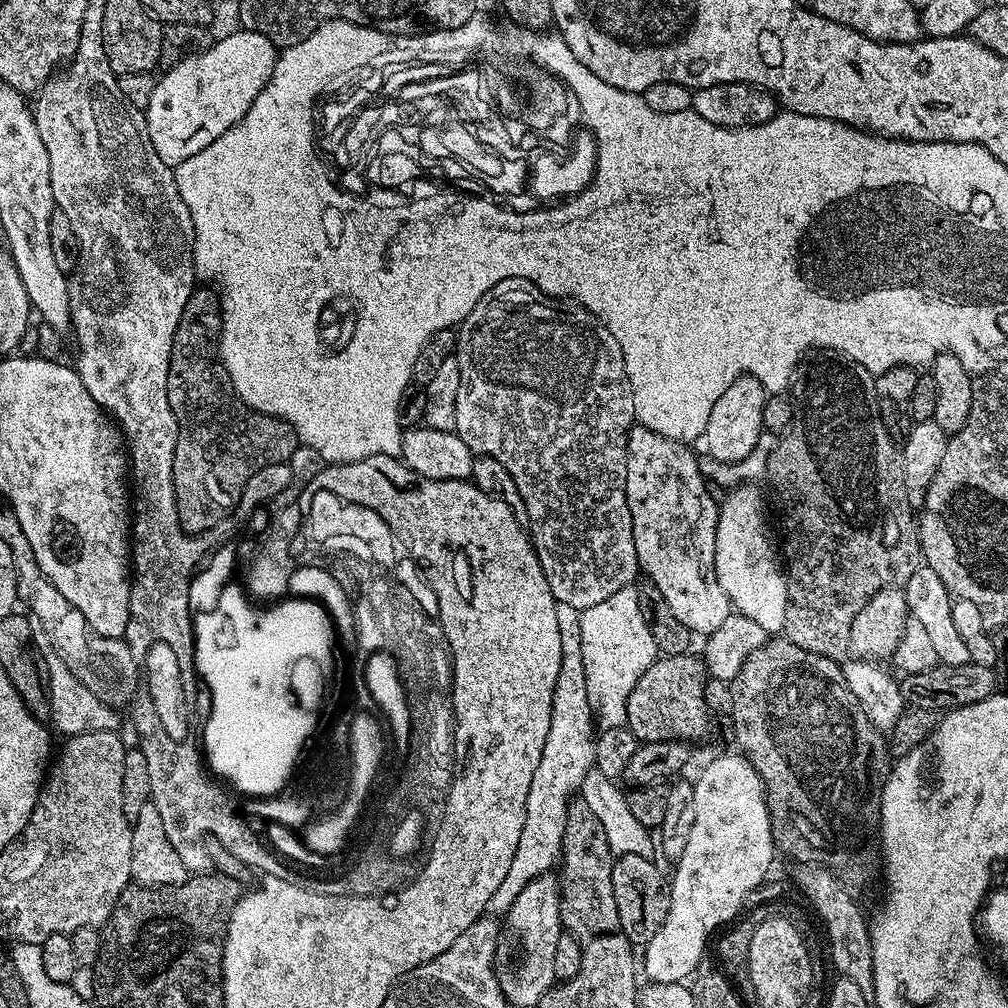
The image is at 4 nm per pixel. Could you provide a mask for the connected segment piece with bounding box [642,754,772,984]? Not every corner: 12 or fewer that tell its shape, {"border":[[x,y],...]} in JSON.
{"border":[[743,755],[694,780],[690,842],[642,972],[687,981],[772,870]]}

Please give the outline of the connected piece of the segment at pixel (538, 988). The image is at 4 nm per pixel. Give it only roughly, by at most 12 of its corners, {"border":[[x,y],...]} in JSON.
{"border":[[543,872],[506,919],[524,947],[507,991],[547,992],[562,933],[559,879]]}

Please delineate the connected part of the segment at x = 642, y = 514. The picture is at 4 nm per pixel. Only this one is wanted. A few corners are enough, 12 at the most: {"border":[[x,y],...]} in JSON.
{"border":[[633,426],[640,572],[694,634],[730,615],[717,497],[687,443]]}

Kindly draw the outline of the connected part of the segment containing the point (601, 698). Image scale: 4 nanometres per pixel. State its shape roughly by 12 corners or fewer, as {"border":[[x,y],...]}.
{"border":[[635,587],[583,609],[586,698],[623,728],[658,659]]}

